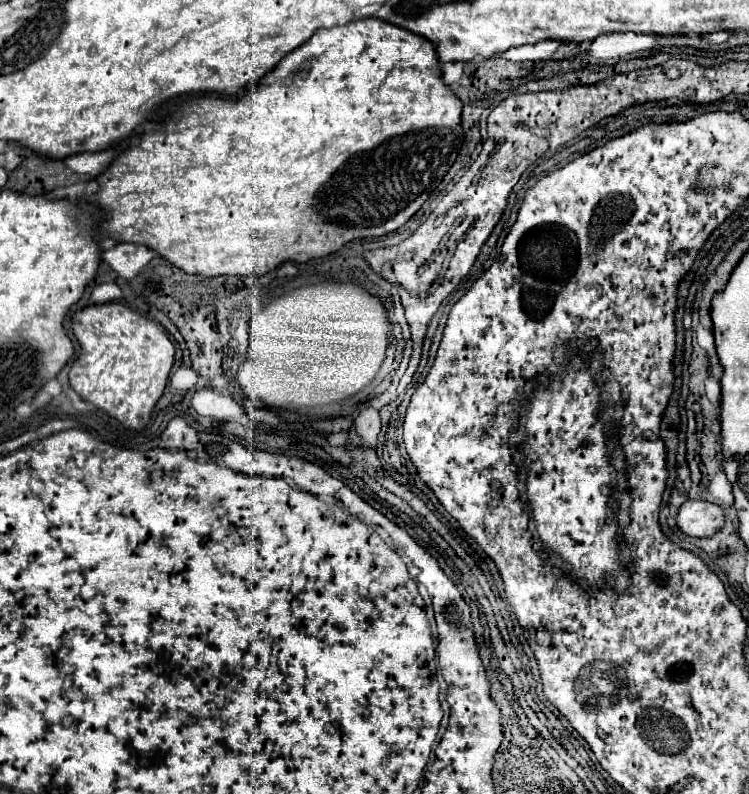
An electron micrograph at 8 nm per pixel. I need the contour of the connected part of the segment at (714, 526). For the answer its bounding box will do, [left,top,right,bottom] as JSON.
[677,501,725,537]

